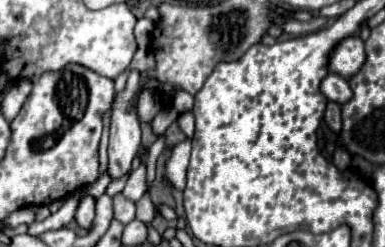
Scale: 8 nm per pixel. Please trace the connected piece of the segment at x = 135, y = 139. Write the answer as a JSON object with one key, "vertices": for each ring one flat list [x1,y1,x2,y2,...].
{"vertices":[[131,71,127,85,117,93,111,111,111,133,109,133,109,175,117,179,125,175,141,147,141,129,135,107,135,97,141,91,139,73]]}

